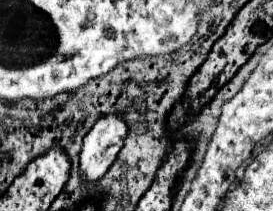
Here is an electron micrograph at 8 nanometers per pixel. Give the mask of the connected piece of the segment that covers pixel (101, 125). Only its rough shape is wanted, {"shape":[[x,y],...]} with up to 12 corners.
{"shape":[[108,115],[84,137],[80,173],[98,181],[120,153],[128,125]]}

